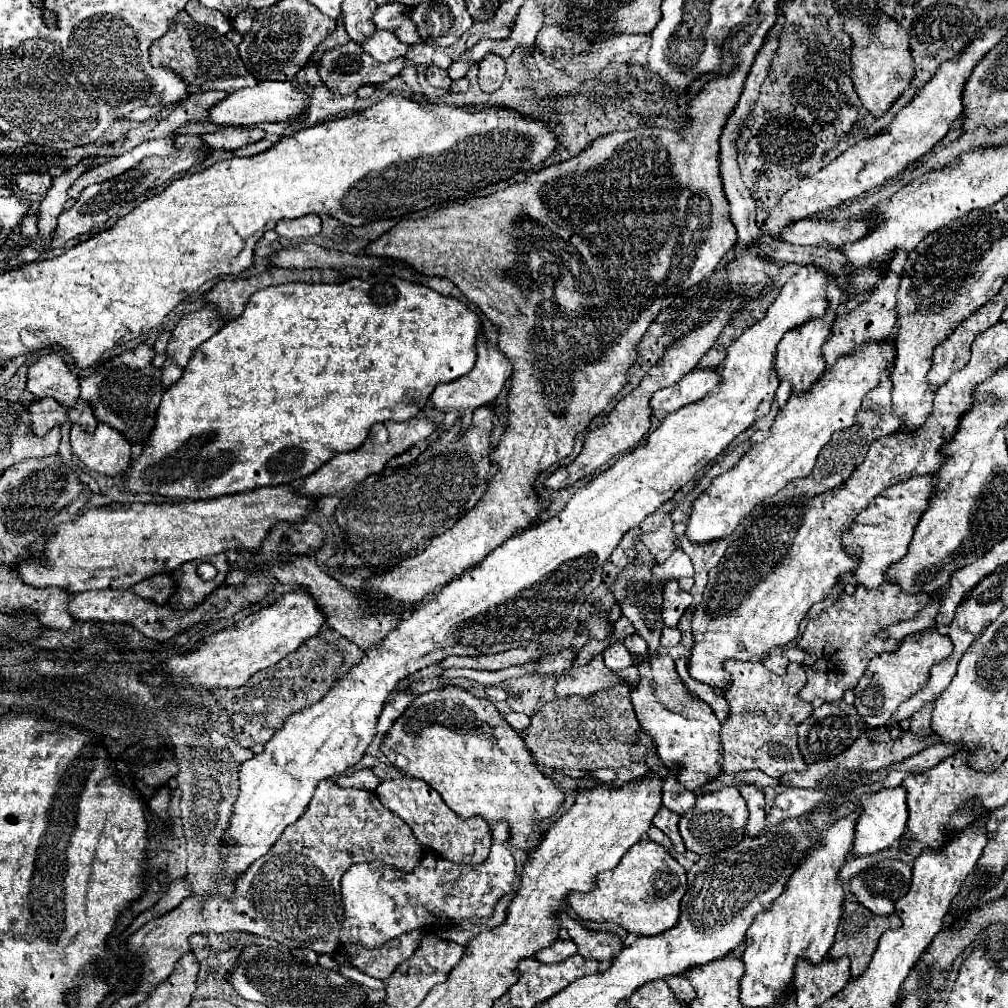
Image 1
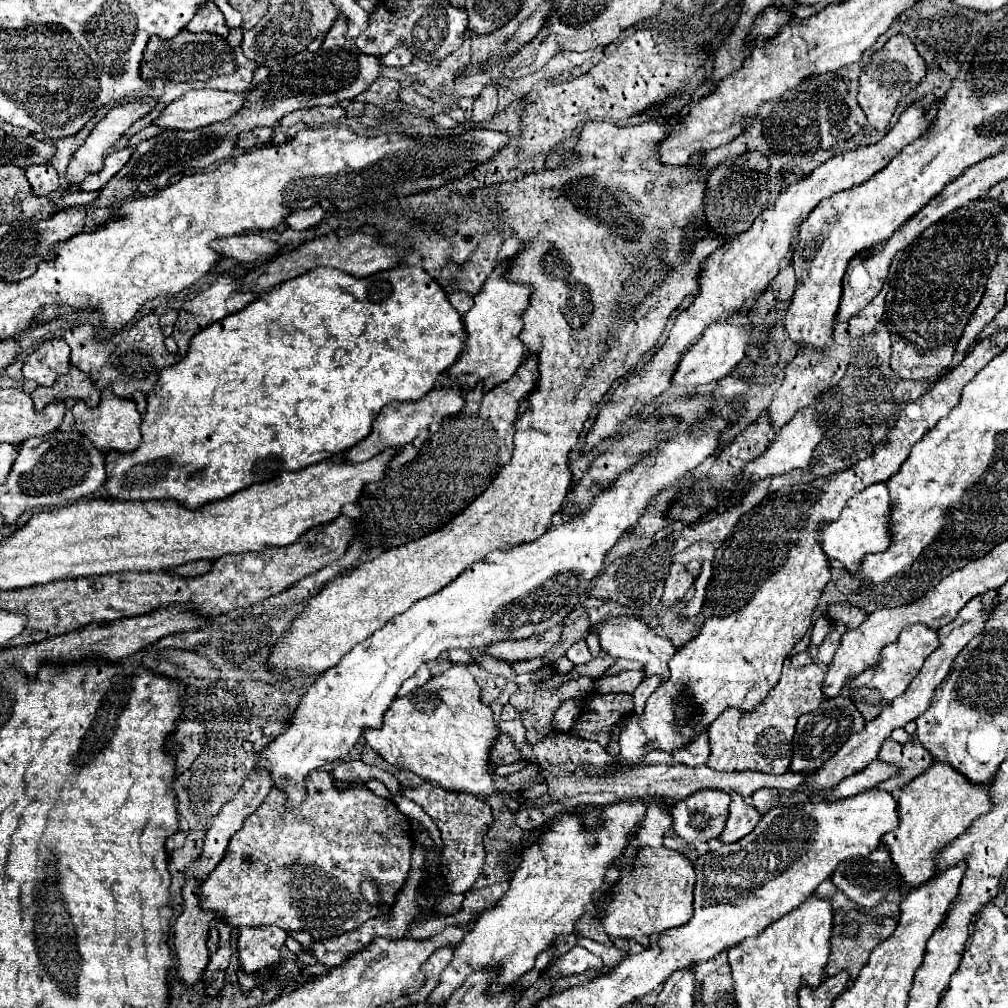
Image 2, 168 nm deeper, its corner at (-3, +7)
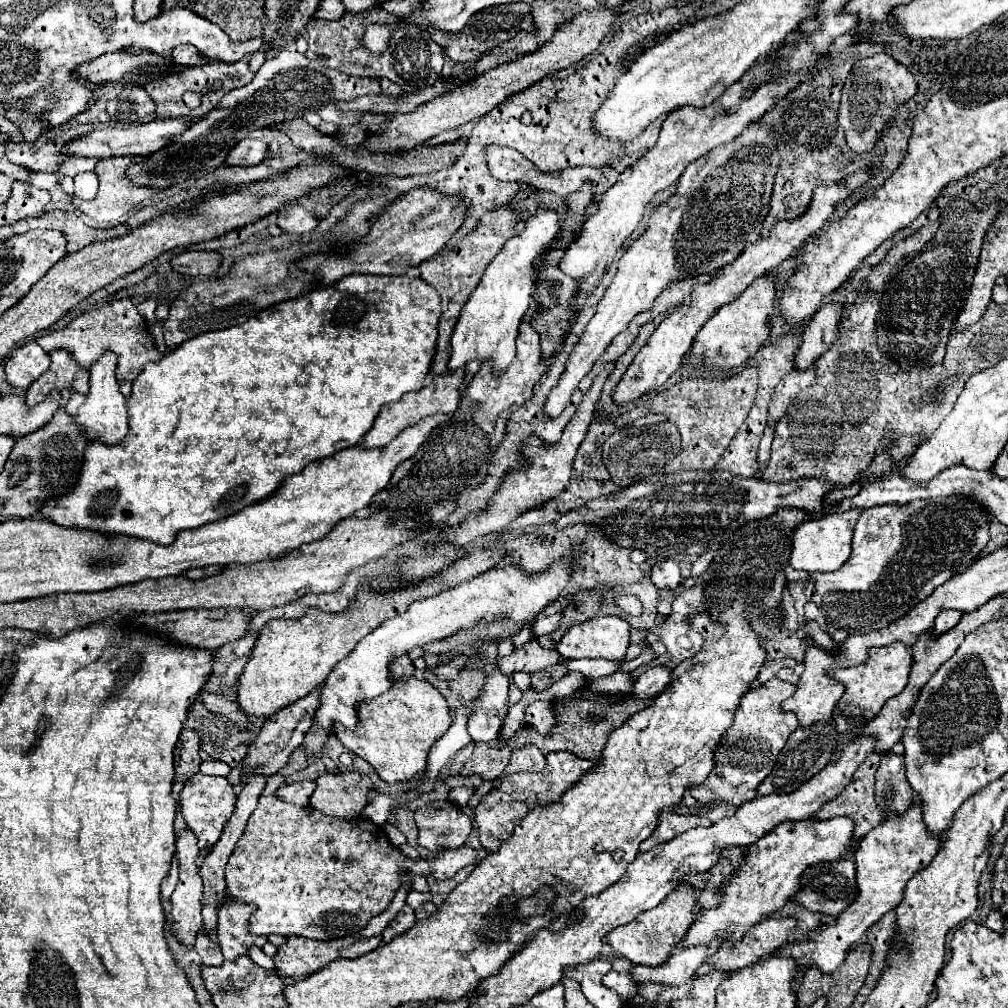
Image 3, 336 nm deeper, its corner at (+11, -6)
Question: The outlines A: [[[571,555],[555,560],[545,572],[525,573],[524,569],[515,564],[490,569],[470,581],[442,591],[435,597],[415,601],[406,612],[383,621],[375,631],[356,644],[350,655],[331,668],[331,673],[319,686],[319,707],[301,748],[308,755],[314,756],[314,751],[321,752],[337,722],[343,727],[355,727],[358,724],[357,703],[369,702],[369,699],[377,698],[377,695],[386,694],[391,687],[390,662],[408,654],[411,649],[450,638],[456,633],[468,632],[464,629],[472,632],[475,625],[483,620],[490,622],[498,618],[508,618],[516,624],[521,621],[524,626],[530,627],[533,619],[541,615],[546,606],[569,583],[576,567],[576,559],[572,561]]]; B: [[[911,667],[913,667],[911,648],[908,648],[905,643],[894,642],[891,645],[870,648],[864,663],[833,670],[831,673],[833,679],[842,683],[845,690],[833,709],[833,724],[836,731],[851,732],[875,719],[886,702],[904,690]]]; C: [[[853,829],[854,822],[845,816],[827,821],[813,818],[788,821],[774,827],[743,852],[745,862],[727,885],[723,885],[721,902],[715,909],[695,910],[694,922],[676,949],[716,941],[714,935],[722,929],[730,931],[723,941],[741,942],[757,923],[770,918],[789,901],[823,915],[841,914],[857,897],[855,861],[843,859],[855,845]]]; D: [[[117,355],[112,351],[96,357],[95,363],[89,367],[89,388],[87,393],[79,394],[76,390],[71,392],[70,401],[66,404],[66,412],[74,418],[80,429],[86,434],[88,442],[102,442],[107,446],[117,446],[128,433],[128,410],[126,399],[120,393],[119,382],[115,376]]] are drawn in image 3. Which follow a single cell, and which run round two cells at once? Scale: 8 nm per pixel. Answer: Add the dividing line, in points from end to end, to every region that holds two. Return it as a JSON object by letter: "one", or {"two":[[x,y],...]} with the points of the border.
{"A":"one","B":"one","C":{"two":[[842,858],[811,864],[800,875],[799,889],[790,900]]},"D":"one"}

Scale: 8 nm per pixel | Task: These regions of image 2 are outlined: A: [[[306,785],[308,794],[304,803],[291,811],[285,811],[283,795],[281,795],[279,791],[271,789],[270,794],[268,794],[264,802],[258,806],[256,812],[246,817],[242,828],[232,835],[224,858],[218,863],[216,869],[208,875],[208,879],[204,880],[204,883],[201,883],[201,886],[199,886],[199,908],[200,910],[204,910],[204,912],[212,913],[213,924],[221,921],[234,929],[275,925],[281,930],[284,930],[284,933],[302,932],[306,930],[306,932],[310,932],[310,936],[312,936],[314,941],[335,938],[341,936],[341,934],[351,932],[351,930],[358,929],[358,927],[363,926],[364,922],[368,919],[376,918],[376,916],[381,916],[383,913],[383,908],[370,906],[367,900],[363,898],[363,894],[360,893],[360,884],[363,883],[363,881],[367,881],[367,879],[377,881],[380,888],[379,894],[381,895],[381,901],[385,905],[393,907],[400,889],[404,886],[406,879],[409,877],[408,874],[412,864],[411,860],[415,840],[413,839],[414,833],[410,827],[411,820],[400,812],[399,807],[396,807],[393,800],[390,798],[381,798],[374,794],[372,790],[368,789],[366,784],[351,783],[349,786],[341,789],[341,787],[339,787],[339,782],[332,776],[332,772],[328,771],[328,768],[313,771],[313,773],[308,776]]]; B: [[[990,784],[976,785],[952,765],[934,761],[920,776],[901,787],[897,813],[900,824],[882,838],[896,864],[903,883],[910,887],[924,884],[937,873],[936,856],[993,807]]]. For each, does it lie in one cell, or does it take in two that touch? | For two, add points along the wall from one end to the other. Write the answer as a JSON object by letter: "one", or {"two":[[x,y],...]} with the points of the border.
{"A":"one","B":"one"}

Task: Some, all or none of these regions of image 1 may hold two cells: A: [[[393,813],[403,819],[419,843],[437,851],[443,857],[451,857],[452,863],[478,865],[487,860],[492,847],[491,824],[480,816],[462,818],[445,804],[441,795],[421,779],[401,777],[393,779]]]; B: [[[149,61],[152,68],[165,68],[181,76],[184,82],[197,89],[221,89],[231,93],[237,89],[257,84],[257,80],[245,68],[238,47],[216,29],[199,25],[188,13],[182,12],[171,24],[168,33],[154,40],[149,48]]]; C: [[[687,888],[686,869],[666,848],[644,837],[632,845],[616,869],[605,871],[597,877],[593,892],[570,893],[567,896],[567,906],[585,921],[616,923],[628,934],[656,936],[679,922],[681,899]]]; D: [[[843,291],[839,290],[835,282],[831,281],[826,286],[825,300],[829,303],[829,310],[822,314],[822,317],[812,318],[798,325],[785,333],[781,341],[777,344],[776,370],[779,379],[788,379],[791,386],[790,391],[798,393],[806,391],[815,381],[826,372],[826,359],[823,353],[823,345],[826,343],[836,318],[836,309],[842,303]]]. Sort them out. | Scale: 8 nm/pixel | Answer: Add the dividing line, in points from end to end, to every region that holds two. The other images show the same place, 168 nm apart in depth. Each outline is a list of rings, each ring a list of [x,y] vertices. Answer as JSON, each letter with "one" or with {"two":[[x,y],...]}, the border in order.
{"A":"one","B":"one","C":"one","D":"one"}

